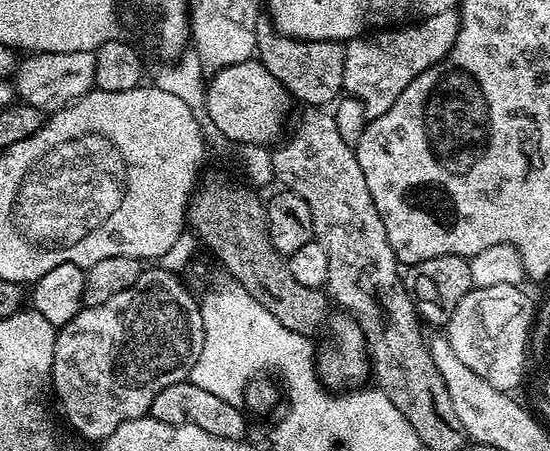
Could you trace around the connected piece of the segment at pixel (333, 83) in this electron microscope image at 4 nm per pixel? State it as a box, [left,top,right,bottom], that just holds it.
[256,16,345,107]

